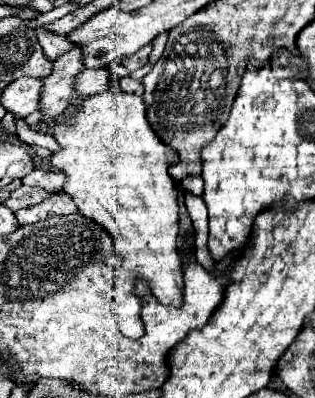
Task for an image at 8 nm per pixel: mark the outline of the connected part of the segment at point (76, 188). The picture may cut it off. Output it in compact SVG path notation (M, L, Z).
M110 81L110 89L82 99L76 113L64 115L62 121L52 125L52 137L58 143L58 151L52 155L52 165L66 175L64 191L74 197L78 211L106 227L114 239L116 255L110 257L114 267L114 301L118 303L118 325L120 331L138 339L144 335L144 325L140 319L140 299L134 295L134 279L142 277L148 281L150 289L164 305L182 303L182 261L178 253L178 203L176 203L176 183L168 175L168 167L178 161L178 153L166 143L158 141L154 129L146 121L146 103L140 95L130 95L120 91L120 85Z

